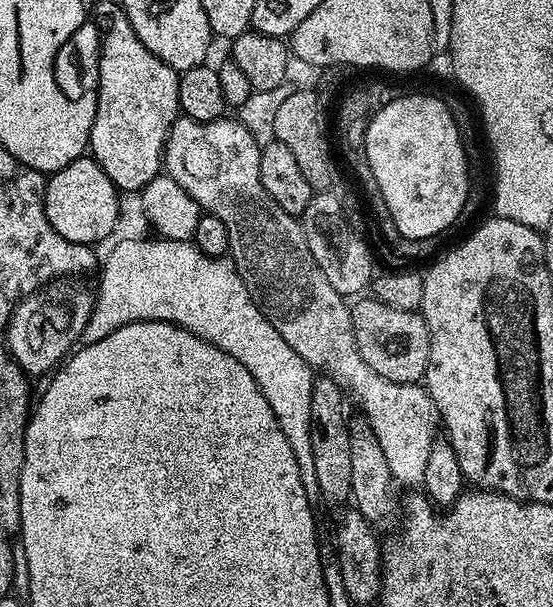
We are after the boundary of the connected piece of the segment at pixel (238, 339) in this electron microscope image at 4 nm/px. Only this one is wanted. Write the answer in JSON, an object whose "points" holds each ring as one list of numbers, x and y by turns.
{"points":[[139,235,134,239,123,241,113,250,112,255,108,255,106,260,101,262,102,283,99,289,96,289,94,310,86,324,85,340,99,341,112,335,112,331,133,321,170,321,190,333,195,333,200,339,220,347,220,351,235,357,241,365,248,367,264,399,268,399,268,407,272,407,272,415,276,415,284,431,284,439,288,439,288,447,292,447,296,455,296,463,300,467,300,483,304,483,308,503,317,506,322,497,320,487,317,485,315,460,312,459,312,446,309,439,315,370,311,369,310,364,304,359,300,359,300,355,296,355,296,351,292,351,292,347,284,343,284,335,280,335,280,331,272,327,269,317,254,302,250,286,244,283,244,279,234,267,233,260,225,256,209,257,207,253,198,249,193,240,149,241,147,237]]}

